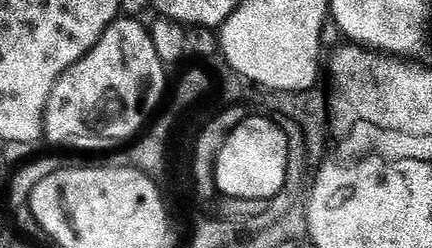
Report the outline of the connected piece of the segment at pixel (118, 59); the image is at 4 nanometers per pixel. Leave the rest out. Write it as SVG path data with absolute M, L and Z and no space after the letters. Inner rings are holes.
M118 17L102 33L98 45L86 53L78 62L66 69L54 85L44 107L43 138L52 143L72 143L75 139L89 139L96 143L116 143L119 139L131 140L145 130L144 111L152 111L164 99L164 86L168 79L164 76L166 65L154 50L148 27L136 17Z

